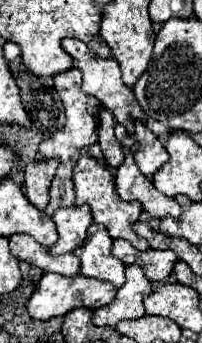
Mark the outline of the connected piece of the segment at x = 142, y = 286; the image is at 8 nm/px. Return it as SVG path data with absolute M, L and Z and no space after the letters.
M137 264L125 266L125 274L127 282L117 290L115 300L93 312L93 322L97 326L115 326L121 320L141 318L145 314L143 298L153 292L151 282L147 280L143 268Z

